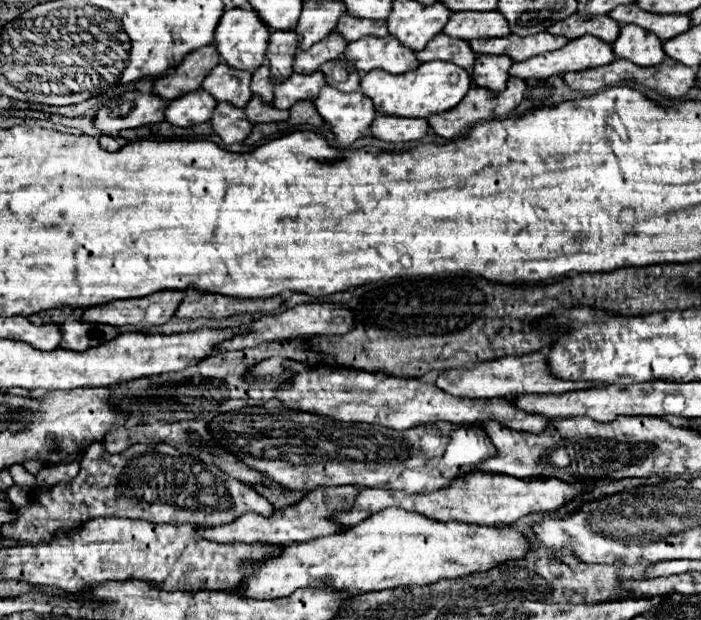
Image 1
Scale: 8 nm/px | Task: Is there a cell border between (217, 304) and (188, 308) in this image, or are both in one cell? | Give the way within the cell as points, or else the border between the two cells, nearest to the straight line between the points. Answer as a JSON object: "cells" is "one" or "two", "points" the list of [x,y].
{"cells":"one","points":[[203,302]]}

